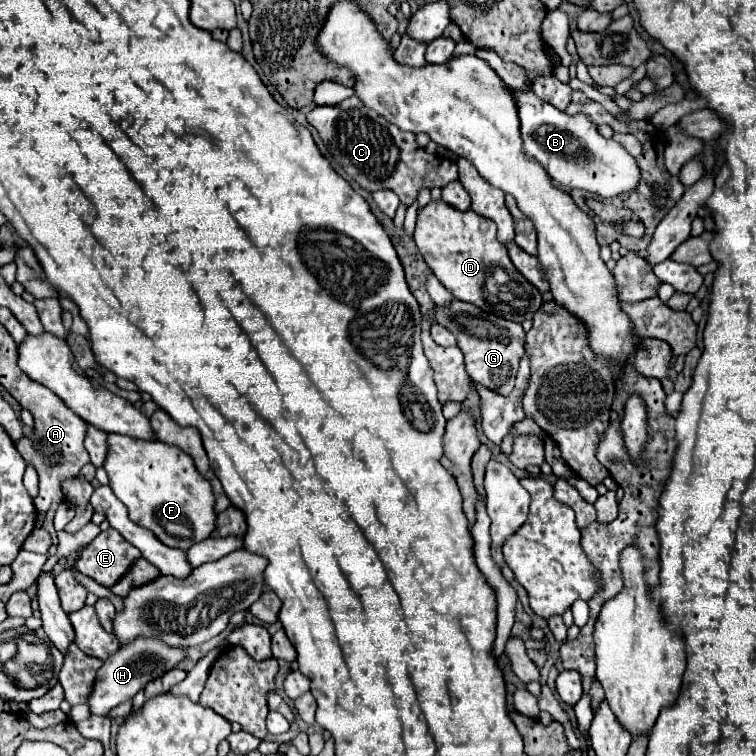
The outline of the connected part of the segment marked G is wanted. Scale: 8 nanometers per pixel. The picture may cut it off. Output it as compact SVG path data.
M453 299L451 305L445 309L437 307L435 319L443 327L447 327L453 335L457 335L457 339L459 339L457 345L465 353L467 373L475 383L479 383L495 393L501 393L501 395L509 395L513 391L519 361L525 353L525 331L519 323L507 321L497 315L489 315L487 311L483 311L471 303L459 301L459 299Z

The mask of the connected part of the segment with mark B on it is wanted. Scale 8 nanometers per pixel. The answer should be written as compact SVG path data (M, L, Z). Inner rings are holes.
M515 91L515 97L519 103L523 149L537 159L557 183L571 189L585 189L597 197L625 195L639 185L641 171L637 159L633 159L617 141L605 139L587 115L567 115L539 99L533 91Z

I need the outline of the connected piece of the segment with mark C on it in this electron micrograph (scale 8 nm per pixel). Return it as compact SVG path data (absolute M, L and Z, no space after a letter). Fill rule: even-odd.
M349 97L337 105L317 105L307 113L307 121L319 131L337 163L367 191L391 189L399 195L401 203L411 205L417 199L421 187L443 187L457 179L457 167L449 159L423 157L415 149L421 149L413 133L405 133L375 111L367 109L359 97Z

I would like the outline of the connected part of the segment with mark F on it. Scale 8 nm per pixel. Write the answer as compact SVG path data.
M119 433L107 435L107 457L105 471L109 475L109 487L115 497L129 509L131 521L141 527L151 529L161 543L177 549L187 549L197 541L203 541L215 529L215 511L213 511L213 491L209 481L195 469L193 459L181 451L177 445L161 443L159 439L135 439Z

